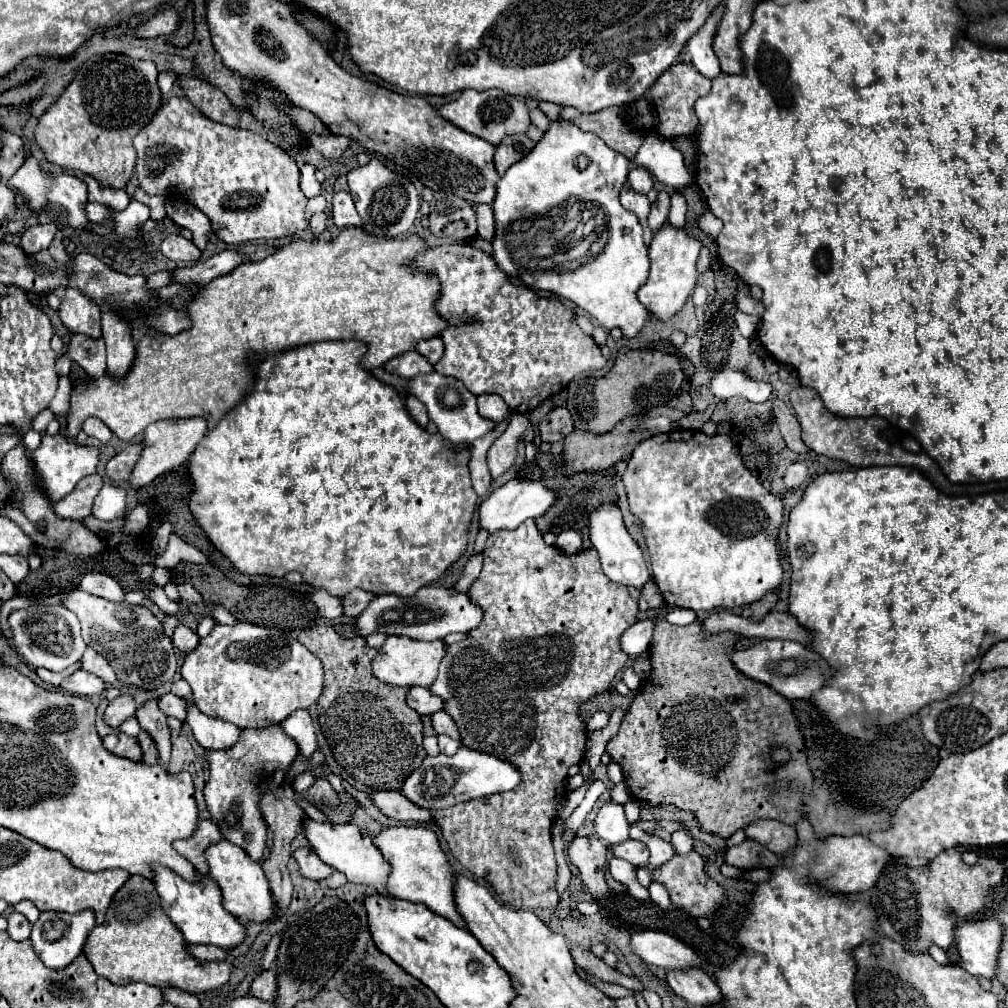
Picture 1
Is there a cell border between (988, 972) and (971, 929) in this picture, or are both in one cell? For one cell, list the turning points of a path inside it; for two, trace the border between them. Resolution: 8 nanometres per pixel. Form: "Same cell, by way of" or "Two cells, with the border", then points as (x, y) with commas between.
Same cell, by way of (975, 952)

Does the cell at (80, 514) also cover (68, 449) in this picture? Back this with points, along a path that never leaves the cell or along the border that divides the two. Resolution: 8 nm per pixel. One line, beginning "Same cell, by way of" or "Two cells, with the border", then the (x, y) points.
Two cells, with the border (53, 503), (59, 502), (64, 496), (73, 492), (74, 488), (77, 488), (77, 485), (86, 476), (96, 473)

